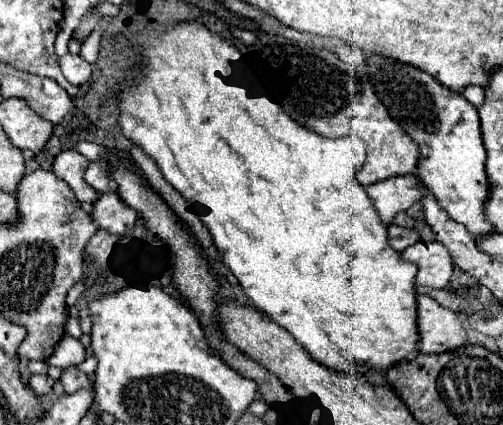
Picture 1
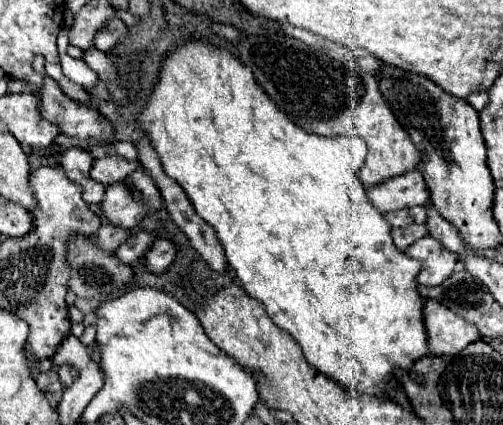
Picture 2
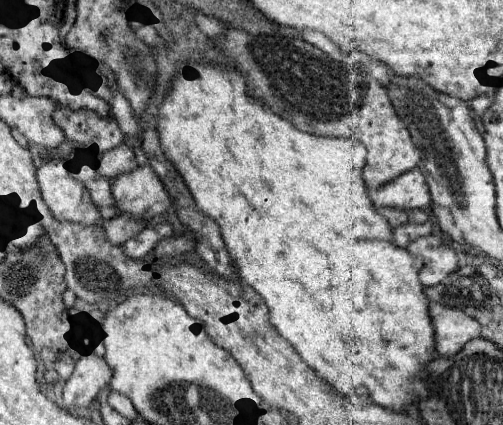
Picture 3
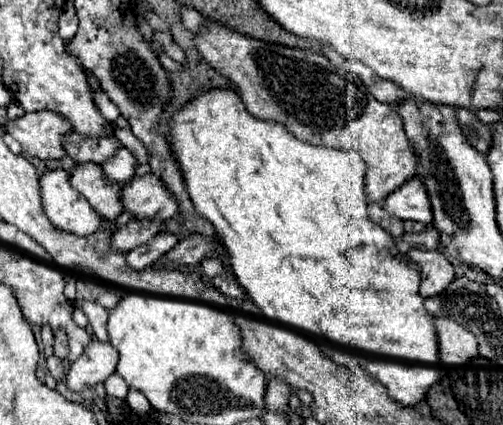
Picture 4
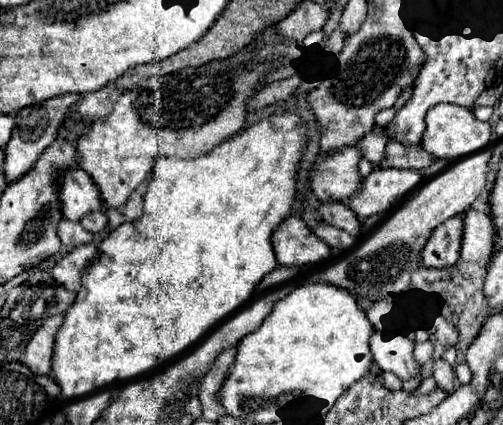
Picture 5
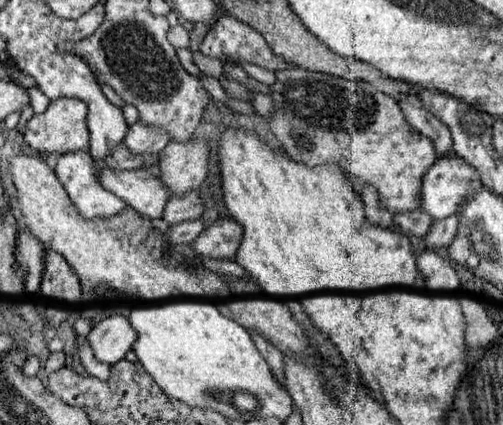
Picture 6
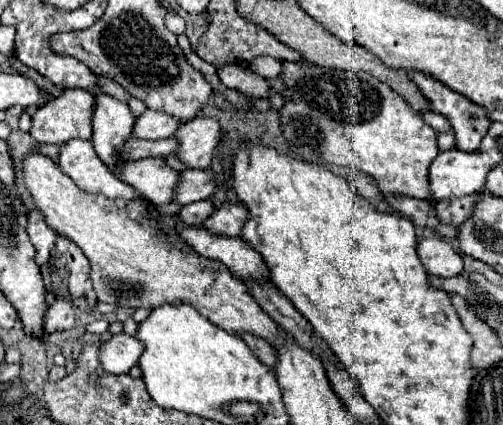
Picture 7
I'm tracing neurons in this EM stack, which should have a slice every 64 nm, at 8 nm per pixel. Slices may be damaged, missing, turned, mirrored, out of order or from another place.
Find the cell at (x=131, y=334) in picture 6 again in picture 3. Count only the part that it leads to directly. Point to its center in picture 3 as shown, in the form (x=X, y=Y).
(x=91, y=374)

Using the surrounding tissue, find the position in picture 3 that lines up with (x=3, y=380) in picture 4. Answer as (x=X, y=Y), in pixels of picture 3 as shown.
(x=1, y=390)

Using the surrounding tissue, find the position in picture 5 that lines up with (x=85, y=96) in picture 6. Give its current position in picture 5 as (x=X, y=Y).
(x=424, y=102)

